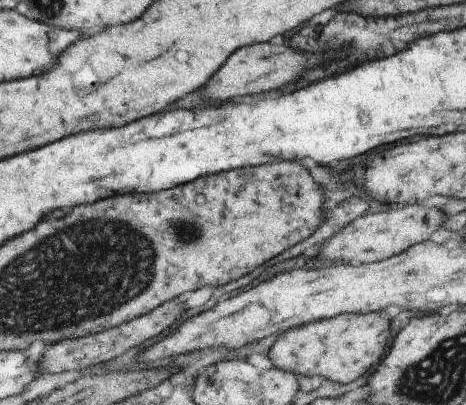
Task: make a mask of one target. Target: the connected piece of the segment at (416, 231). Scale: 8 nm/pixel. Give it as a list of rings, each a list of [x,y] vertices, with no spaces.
[[[419,204],[395,206],[395,208],[389,208],[383,212],[365,214],[365,216],[355,218],[353,222],[349,222],[345,228],[335,232],[325,242],[321,242],[315,256],[319,260],[339,260],[339,262],[347,262],[347,264],[383,260],[383,258],[403,252],[411,244],[427,240],[431,236],[431,232],[435,232],[435,228],[439,228],[441,222],[443,222],[443,216],[439,210],[419,206]]]

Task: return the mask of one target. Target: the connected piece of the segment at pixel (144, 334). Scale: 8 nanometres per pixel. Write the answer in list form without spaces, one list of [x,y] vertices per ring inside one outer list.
[[[170,300],[162,304],[159,308],[135,318],[135,320],[127,321],[121,326],[110,328],[105,332],[99,334],[90,334],[83,338],[75,340],[68,340],[55,343],[48,346],[41,356],[41,360],[37,362],[36,366],[39,368],[39,373],[42,374],[58,374],[65,371],[80,372],[81,369],[89,368],[97,364],[105,364],[109,360],[113,360],[116,355],[121,356],[131,348],[137,348],[149,340],[153,340],[155,336],[163,334],[165,328],[173,328],[173,324],[183,316],[185,312],[185,304],[179,300]]]

